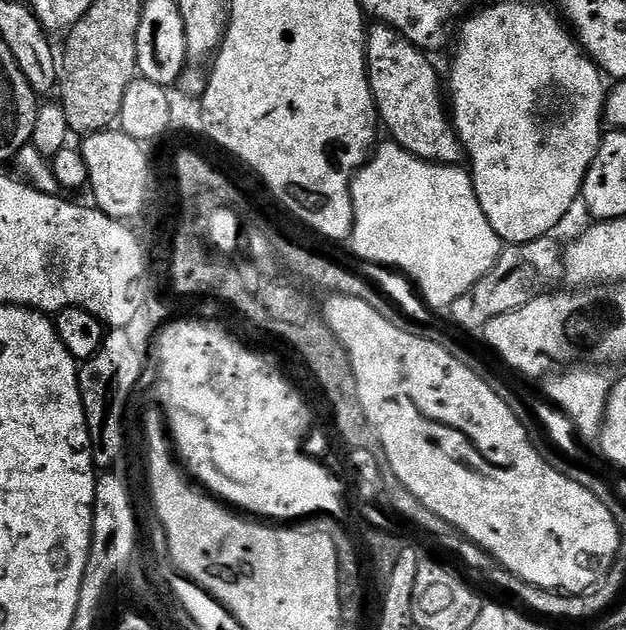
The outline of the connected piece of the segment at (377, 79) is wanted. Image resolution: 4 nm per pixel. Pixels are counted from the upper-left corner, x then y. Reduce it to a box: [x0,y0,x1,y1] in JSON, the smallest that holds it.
[367,23,464,165]

